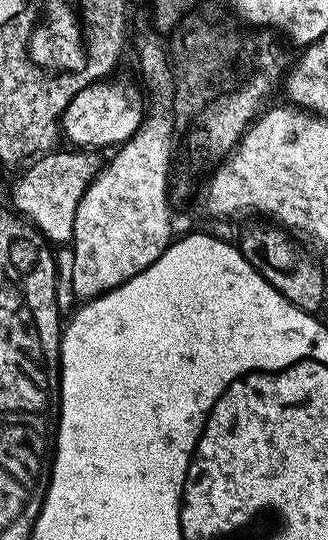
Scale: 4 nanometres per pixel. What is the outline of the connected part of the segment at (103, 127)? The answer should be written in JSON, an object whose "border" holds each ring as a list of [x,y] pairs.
{"border":[[[116,77],[93,82],[91,86],[82,88],[70,104],[66,104],[64,115],[60,117],[60,129],[63,137],[72,141],[69,143],[73,147],[87,148],[93,152],[103,151],[103,146],[116,148],[130,141],[139,128],[146,113],[145,99],[140,99],[141,87]]]}

